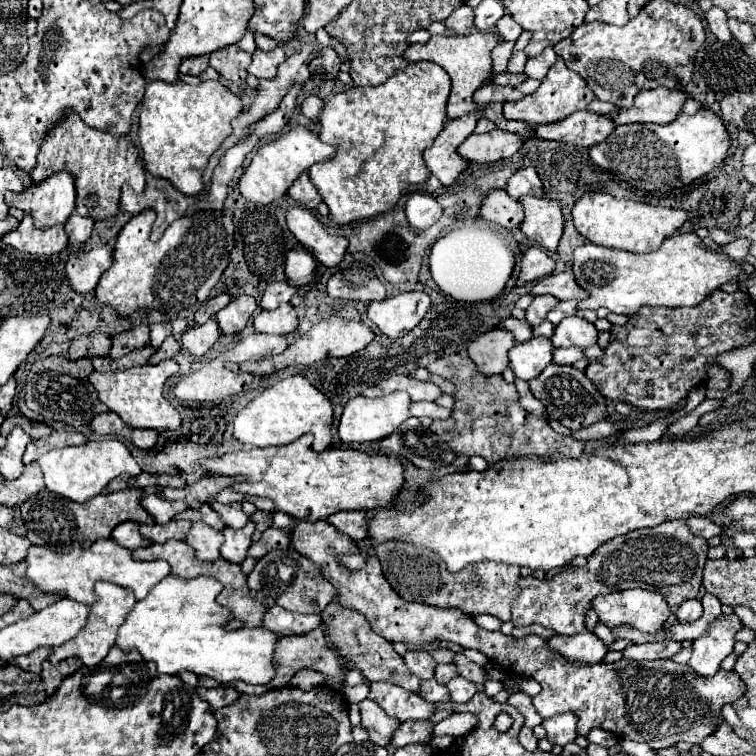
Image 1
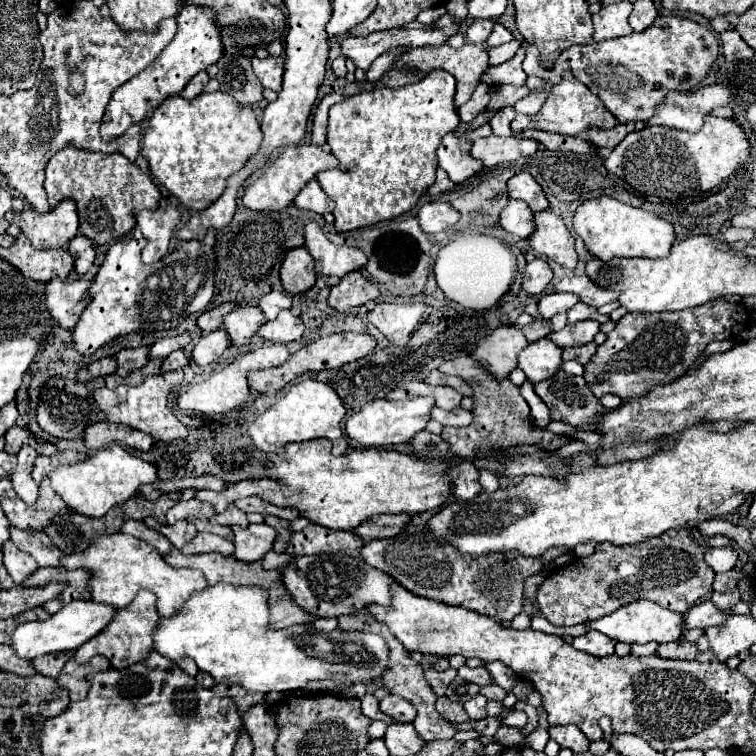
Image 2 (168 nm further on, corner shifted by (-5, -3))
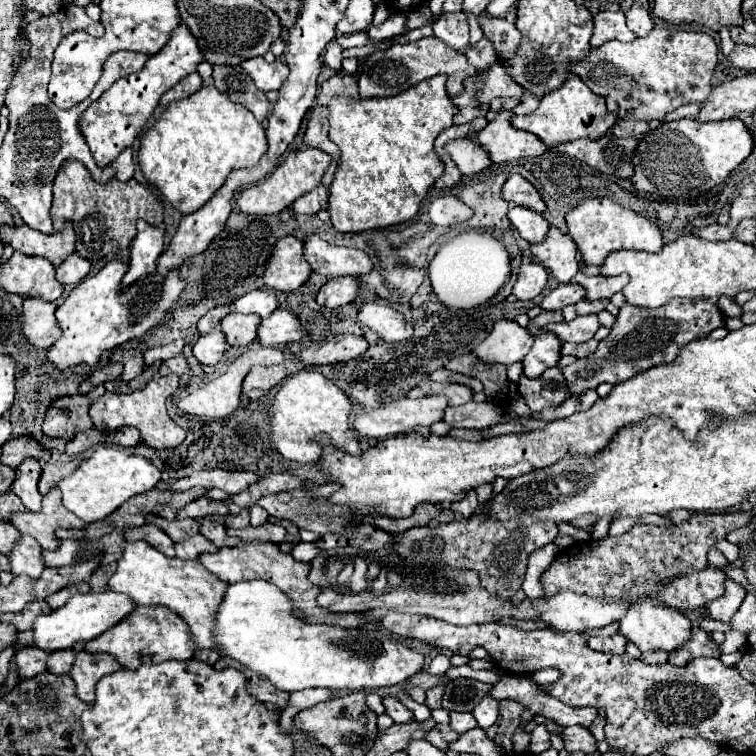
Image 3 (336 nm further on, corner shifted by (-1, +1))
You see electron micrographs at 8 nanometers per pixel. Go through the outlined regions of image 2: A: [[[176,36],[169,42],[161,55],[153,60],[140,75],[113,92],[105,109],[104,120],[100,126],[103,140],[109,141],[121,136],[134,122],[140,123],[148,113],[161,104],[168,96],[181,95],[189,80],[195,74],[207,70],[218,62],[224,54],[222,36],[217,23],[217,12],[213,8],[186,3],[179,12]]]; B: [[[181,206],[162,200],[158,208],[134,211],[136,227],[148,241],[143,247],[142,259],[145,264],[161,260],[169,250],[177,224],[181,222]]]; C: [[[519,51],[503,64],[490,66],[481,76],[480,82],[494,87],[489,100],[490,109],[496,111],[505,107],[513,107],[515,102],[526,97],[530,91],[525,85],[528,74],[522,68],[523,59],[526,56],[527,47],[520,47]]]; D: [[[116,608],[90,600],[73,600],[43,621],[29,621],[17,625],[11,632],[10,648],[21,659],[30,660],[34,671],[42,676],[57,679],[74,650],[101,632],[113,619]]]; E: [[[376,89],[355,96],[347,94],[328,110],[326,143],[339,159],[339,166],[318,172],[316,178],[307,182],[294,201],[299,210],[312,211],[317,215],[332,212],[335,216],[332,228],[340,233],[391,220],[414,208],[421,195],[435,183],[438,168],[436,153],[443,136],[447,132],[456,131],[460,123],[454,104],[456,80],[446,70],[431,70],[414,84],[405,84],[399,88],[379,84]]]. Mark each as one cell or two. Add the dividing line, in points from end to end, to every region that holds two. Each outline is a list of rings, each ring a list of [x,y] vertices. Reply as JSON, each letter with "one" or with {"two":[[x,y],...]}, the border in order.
{"A":"one","B":"one","C":{"two":[[523,85],[502,84],[494,87]]},"D":{"two":[[73,651],[56,651],[37,655],[30,660]]},"E":{"two":[[316,178],[324,193],[334,204],[332,211]]}}

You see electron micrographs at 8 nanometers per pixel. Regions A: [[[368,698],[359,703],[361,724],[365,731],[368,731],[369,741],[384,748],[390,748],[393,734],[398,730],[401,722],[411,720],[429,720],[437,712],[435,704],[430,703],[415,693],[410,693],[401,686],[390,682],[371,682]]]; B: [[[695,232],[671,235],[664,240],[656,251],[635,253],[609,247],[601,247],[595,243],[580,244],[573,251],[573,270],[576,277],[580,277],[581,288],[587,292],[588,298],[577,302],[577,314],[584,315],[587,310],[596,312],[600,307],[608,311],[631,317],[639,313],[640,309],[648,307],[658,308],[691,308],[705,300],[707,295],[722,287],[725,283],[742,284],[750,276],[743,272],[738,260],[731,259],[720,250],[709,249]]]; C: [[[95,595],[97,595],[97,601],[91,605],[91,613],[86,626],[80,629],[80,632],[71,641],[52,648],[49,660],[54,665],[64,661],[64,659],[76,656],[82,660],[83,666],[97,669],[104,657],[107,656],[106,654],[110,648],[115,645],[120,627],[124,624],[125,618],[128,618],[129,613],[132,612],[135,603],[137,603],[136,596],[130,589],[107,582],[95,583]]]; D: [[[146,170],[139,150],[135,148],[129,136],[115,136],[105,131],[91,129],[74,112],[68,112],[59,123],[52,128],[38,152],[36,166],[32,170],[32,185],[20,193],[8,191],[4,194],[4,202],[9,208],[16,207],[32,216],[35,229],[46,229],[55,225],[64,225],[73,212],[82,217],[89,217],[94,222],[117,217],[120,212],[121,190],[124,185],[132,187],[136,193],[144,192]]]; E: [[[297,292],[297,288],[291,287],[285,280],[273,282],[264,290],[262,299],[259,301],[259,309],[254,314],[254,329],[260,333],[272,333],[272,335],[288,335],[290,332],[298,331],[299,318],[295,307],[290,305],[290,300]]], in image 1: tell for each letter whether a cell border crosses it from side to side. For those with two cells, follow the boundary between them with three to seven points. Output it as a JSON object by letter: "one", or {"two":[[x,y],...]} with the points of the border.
{"A":{"two":[[366,698],[373,700],[390,716],[394,716],[400,722]]},"B":"one","C":"one","D":{"two":[[32,184],[43,180],[51,173],[65,170],[73,178],[75,211]]},"E":{"two":[[288,302],[281,302],[272,309],[259,309]]}}

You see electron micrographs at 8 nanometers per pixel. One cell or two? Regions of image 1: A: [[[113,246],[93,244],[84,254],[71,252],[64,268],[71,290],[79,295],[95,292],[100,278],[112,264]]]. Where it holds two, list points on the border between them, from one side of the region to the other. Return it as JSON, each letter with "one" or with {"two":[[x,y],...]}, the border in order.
{"A":"one"}

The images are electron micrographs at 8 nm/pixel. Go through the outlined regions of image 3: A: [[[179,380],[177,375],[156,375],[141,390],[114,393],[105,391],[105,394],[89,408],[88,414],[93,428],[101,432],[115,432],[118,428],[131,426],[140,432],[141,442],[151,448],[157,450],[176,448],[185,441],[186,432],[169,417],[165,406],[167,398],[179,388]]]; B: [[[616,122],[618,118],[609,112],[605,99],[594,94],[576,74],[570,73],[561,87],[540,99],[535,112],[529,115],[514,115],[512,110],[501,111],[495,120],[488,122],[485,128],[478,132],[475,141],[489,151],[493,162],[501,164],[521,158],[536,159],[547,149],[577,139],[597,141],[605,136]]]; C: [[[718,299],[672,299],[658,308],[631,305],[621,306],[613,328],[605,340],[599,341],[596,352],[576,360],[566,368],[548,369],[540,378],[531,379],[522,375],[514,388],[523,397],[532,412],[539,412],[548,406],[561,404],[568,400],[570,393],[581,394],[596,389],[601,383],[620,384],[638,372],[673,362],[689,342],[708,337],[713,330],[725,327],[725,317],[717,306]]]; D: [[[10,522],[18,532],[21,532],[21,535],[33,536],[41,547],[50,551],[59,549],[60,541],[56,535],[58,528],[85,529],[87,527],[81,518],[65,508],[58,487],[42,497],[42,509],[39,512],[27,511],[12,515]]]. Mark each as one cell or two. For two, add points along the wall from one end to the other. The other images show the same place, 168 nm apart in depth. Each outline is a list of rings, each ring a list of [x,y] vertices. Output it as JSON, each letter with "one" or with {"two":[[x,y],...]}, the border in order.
{"A":"one","B":{"two":[[513,114],[511,123],[518,129],[532,133],[547,148]]},"C":{"two":[[561,369],[565,386],[570,392]]},"D":"one"}

